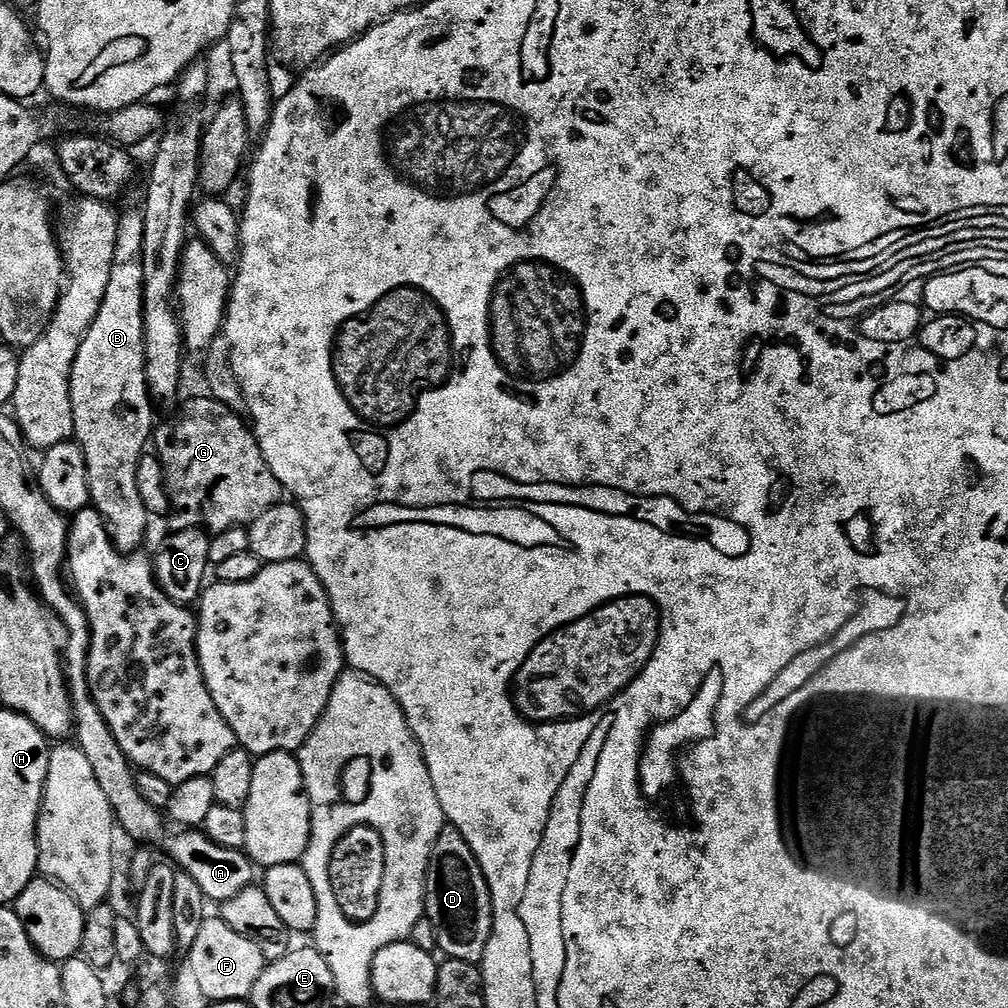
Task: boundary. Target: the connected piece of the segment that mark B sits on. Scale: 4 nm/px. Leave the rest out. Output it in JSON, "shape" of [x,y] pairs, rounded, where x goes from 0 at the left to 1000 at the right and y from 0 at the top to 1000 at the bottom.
{"shape":[[[142,205],[127,206],[120,209],[115,216],[117,224],[117,236],[113,240],[113,260],[109,268],[109,281],[105,283],[105,296],[101,296],[101,304],[97,308],[97,315],[93,315],[93,323],[81,335],[81,343],[77,343],[77,355],[73,355],[73,388],[71,391],[71,406],[73,407],[73,436],[78,440],[81,450],[85,450],[85,470],[87,471],[87,481],[91,491],[90,503],[103,516],[103,521],[107,524],[107,532],[112,540],[120,548],[126,550],[134,548],[140,543],[143,536],[143,527],[147,524],[149,509],[141,498],[141,493],[137,488],[137,462],[141,453],[144,452],[145,445],[153,433],[153,420],[151,421],[151,401],[152,394],[147,388],[147,376],[145,375],[145,355],[143,354],[143,253],[141,252],[141,236],[145,236],[145,220],[143,219]]]}

